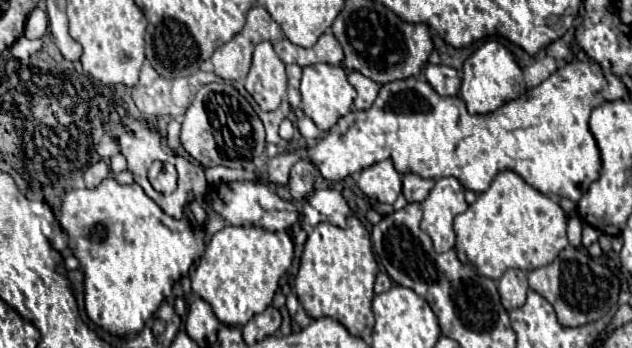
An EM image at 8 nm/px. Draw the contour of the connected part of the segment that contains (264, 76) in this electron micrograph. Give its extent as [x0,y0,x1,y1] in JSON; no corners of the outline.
[245,41,287,111]

